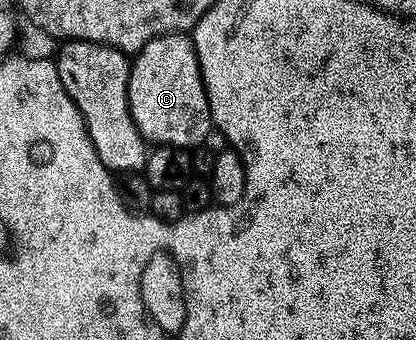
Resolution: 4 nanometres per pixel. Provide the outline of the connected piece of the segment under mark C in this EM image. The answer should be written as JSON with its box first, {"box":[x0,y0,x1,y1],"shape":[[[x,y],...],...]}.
{"box":[129,33,214,149],"shape":[[[185,33],[160,35],[132,56],[129,108],[141,136],[150,144],[196,149],[214,130],[205,86],[192,38]]]}

